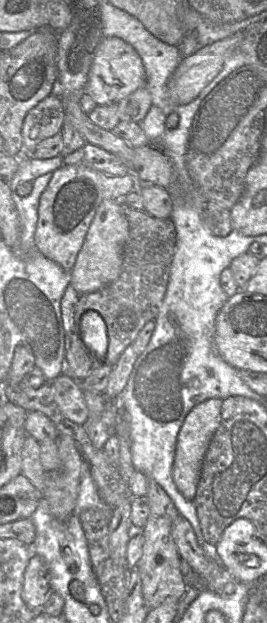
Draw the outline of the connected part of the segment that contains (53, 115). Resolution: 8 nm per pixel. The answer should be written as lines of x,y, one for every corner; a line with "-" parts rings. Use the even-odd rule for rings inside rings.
49,95
26,115
22,127
25,157
32,157
36,146
43,140
60,133
64,126
65,112
61,99

